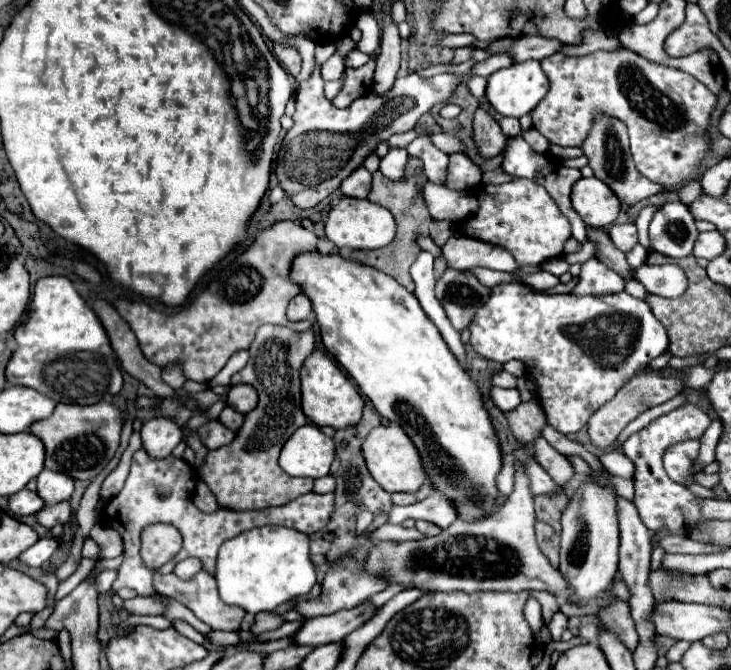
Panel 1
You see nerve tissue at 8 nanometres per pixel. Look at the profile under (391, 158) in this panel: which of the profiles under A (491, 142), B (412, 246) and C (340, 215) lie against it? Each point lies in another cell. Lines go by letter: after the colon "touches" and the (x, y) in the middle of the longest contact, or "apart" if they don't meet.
A: apart
B: touches (397, 179)
C: apart

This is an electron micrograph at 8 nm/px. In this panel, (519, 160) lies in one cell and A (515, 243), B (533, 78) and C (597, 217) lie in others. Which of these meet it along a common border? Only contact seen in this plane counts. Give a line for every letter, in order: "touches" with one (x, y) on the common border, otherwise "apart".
A: touches (551, 198)
B: apart
C: touches (573, 205)

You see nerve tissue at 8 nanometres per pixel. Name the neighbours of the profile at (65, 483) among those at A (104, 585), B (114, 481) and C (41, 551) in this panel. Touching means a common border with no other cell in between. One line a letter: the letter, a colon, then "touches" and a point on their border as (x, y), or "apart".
A: apart
B: apart
C: apart

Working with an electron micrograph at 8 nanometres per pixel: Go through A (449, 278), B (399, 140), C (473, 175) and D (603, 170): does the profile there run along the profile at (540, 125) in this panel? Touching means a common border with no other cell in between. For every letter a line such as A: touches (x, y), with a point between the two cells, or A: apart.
A: apart
B: apart
C: apart
D: touches (629, 146)

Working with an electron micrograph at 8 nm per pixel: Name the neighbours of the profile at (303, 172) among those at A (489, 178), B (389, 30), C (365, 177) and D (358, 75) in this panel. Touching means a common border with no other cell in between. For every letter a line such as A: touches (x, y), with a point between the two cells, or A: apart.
A: apart
B: touches (386, 92)
C: touches (348, 174)
D: touches (352, 102)

